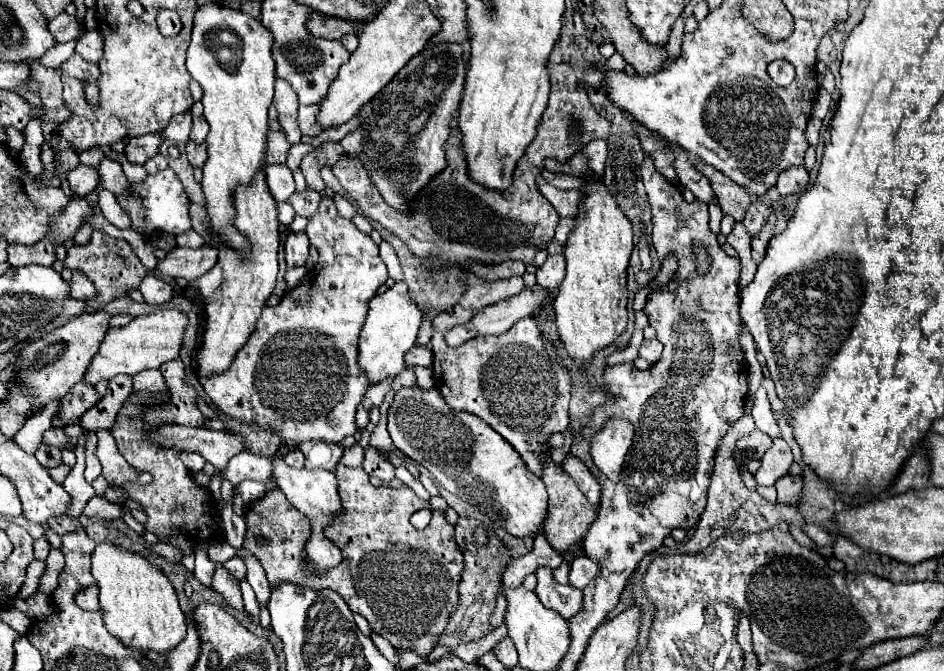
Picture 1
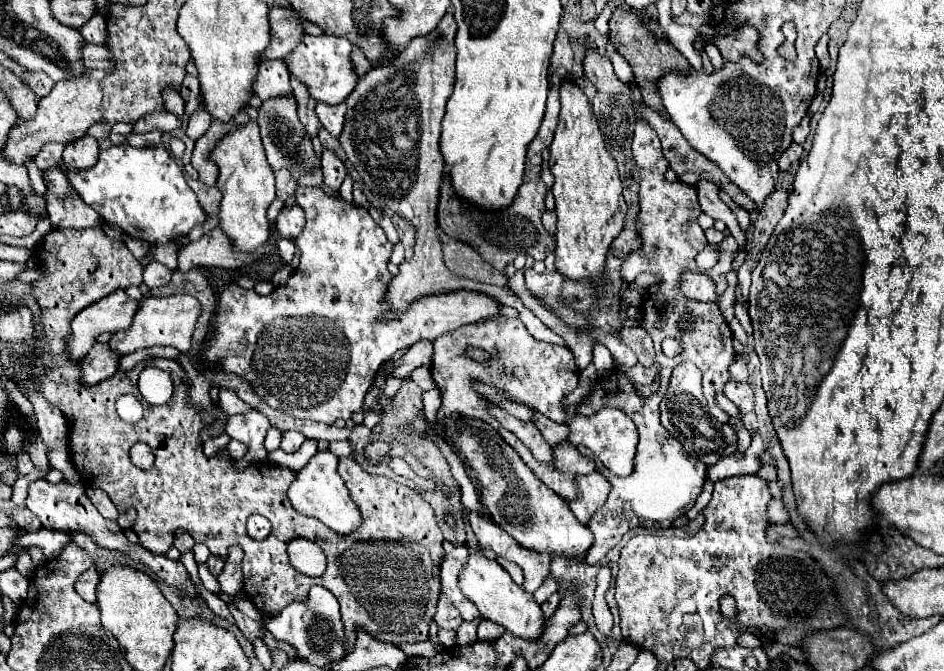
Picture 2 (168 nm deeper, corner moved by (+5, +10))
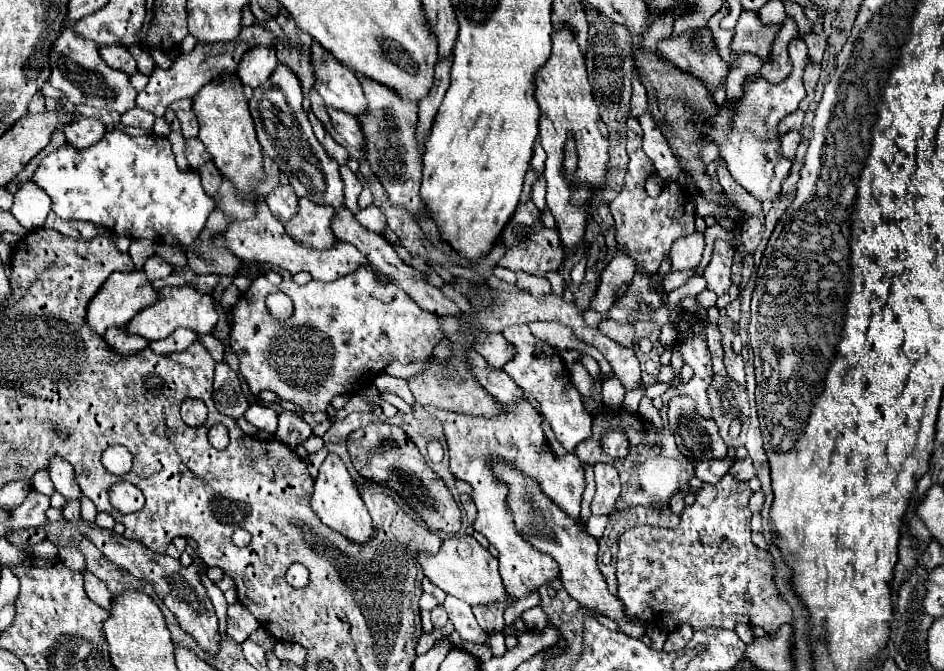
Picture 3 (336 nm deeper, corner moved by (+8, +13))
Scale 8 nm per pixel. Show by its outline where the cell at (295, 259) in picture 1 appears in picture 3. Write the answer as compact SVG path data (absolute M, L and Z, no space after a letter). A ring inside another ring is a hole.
M280 184L274 190L270 190L264 200L266 200L270 212L274 214L274 218L280 220L282 224L286 224L288 218L292 218L292 214L296 214L296 210L298 210L298 196L294 194L292 186Z

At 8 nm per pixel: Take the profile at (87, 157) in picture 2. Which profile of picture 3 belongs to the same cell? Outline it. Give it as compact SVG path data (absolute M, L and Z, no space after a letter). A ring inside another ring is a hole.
M78 116L64 126L64 134L66 134L68 142L72 142L72 146L76 146L76 148L88 148L88 146L100 142L100 138L104 138L106 132L108 130L106 130L104 122L100 122L96 118L86 118L86 116Z

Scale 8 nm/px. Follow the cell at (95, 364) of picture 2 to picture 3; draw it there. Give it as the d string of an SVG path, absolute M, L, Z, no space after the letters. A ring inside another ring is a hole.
M112 328L112 330L106 330L104 338L106 338L106 342L108 342L108 346L110 346L112 350L116 350L118 354L124 354L124 356L136 354L136 352L148 348L148 344L150 344L148 338L130 334L130 332L126 332L126 328Z

